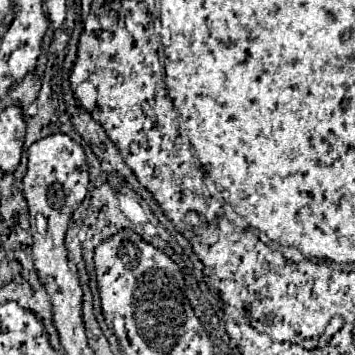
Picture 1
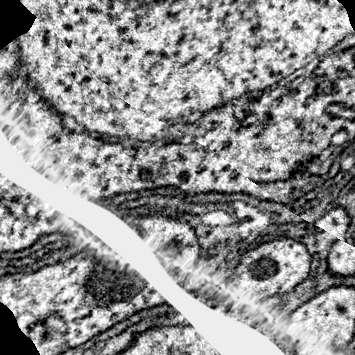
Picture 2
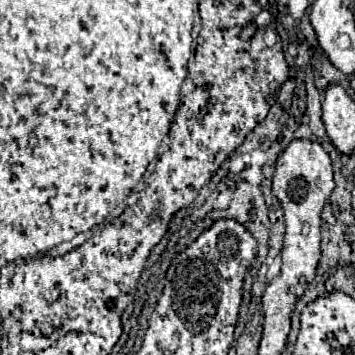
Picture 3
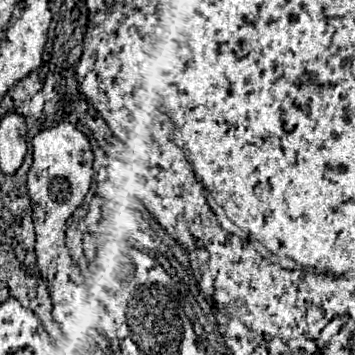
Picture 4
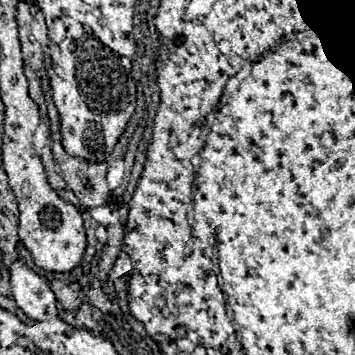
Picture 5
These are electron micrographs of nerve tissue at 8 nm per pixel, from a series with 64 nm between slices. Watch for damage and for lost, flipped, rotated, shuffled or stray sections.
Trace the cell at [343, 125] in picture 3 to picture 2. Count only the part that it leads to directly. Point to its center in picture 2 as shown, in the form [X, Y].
[348, 255]

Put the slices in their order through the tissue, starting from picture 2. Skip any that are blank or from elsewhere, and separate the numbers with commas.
2, 3, 5, 1, 4

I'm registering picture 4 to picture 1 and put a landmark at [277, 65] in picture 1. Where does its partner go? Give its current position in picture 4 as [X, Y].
[274, 73]

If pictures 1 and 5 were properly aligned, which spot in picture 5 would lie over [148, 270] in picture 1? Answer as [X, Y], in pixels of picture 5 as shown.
[104, 110]

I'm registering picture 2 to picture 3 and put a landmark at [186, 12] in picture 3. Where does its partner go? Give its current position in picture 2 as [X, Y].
[309, 55]

